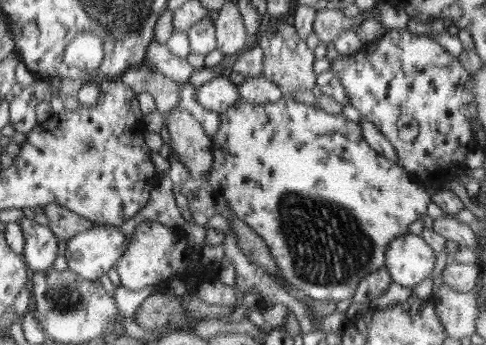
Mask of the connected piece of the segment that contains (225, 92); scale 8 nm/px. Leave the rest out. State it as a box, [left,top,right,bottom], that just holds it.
[194,76,240,114]

